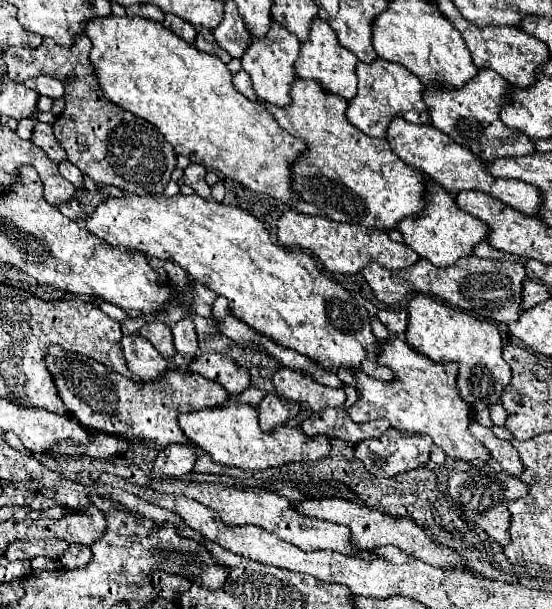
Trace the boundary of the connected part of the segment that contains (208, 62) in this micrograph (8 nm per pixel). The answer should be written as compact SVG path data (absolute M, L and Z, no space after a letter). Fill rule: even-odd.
M143 16L89 18L83 24L83 32L93 44L89 62L107 100L157 126L173 150L187 156L191 162L201 162L207 168L219 170L243 186L279 202L287 204L295 198L289 188L289 164L305 150L303 140L285 132L261 102L251 102L239 94L231 84L229 68L217 56L197 50L159 22Z

